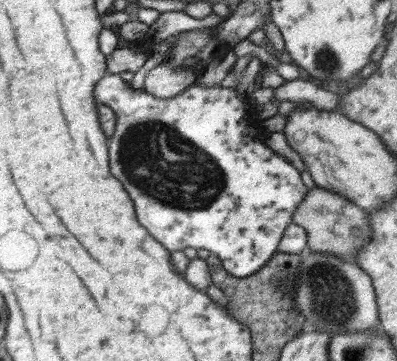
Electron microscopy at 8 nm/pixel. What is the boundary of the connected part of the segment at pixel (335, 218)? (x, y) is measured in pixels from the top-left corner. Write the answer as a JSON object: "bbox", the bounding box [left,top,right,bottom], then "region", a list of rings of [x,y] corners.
{"bbox":[292,186,373,263],"region":[[[317,186],[307,189],[304,199],[296,205],[292,213],[292,223],[304,228],[309,251],[352,263],[356,263],[355,257],[368,245],[371,241],[369,238],[373,235],[368,226],[366,212],[342,195]]]}

